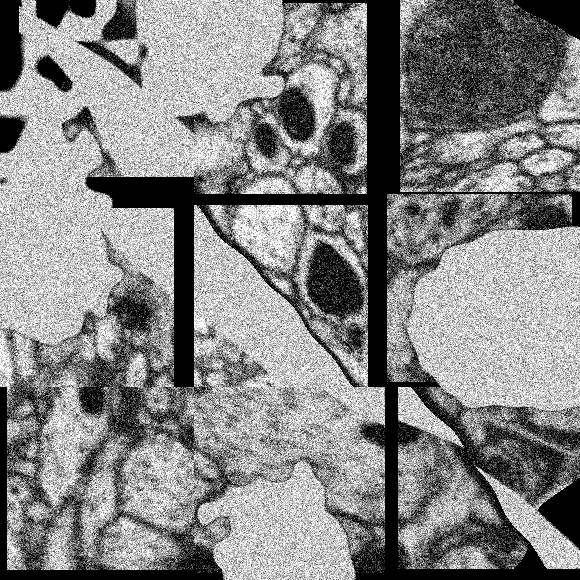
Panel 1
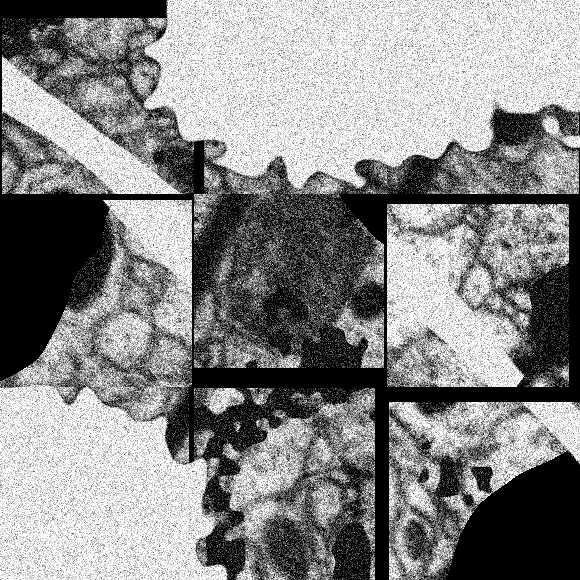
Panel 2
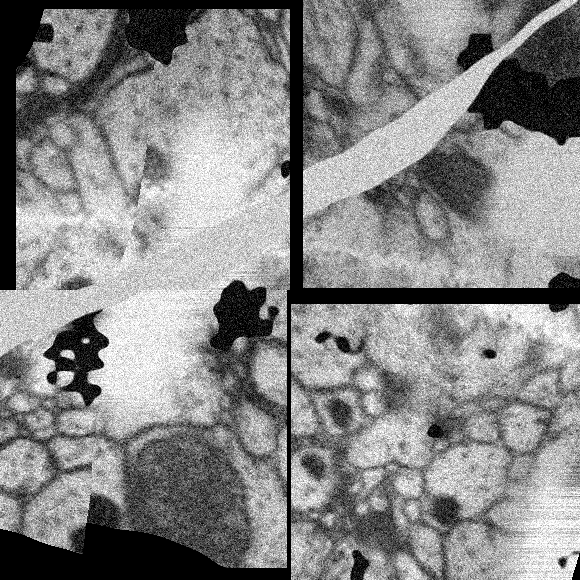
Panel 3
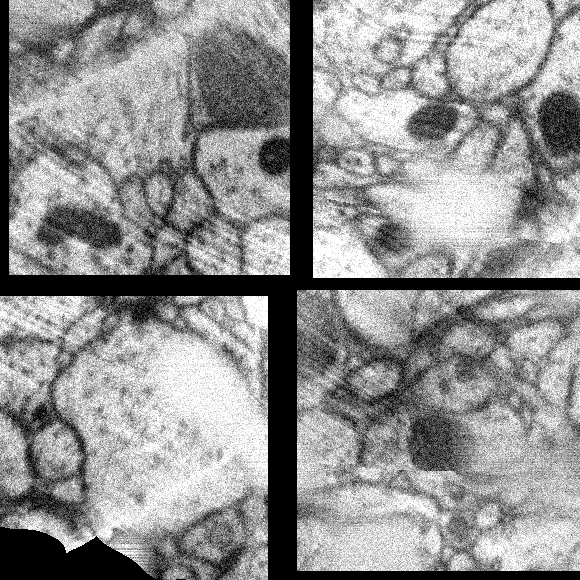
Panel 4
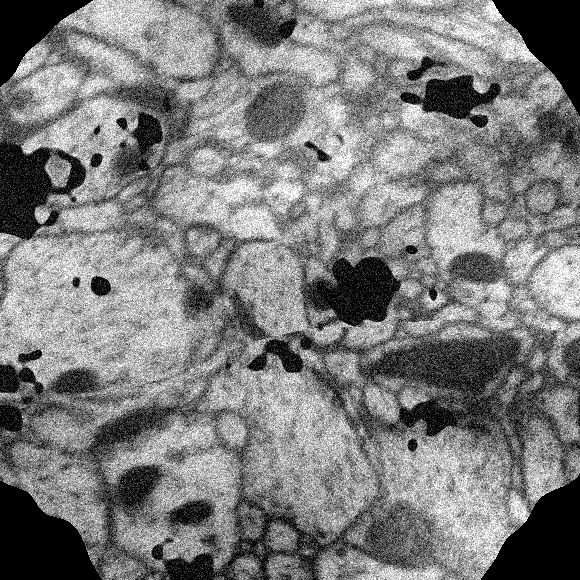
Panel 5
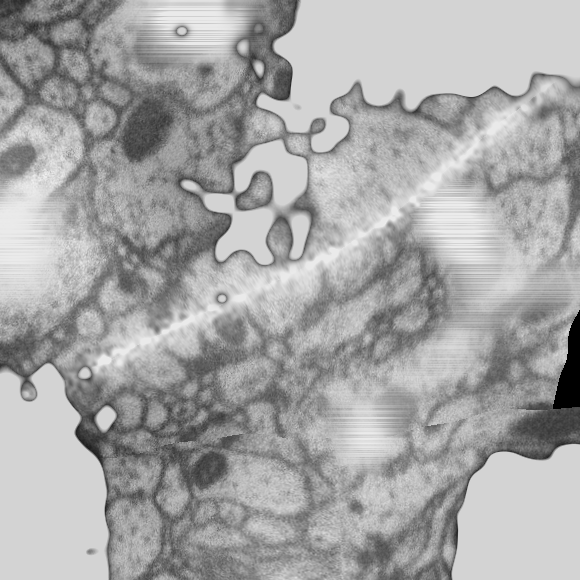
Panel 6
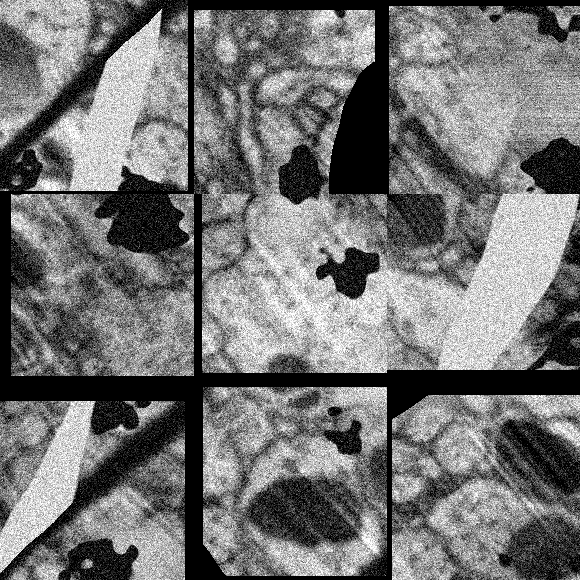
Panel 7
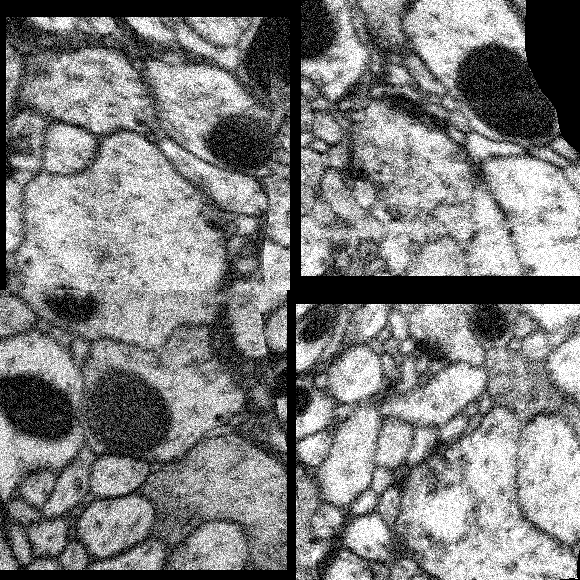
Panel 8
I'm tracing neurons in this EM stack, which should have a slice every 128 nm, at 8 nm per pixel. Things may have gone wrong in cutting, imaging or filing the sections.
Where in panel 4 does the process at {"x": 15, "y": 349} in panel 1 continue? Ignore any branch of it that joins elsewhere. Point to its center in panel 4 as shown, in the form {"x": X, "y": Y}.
{"x": 530, "y": 341}

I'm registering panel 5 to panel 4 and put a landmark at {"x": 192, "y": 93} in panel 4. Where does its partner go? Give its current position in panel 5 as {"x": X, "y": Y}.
{"x": 366, "y": 521}

